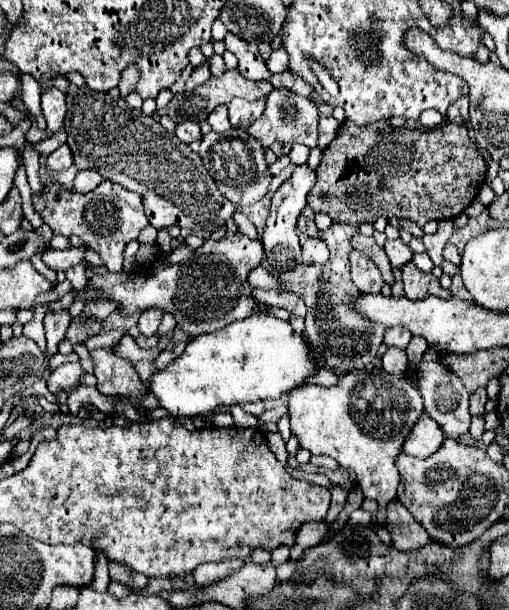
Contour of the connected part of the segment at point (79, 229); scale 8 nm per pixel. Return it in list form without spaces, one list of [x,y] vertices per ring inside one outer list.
[[[103,181],[99,187],[95,187],[93,193],[85,197],[81,197],[81,193],[61,189],[57,185],[49,185],[41,195],[33,195],[33,207],[37,213],[43,215],[43,221],[53,229],[55,235],[79,235],[89,249],[101,255],[107,269],[113,273],[123,269],[125,245],[137,239],[139,231],[149,225],[139,195],[111,181]]]

